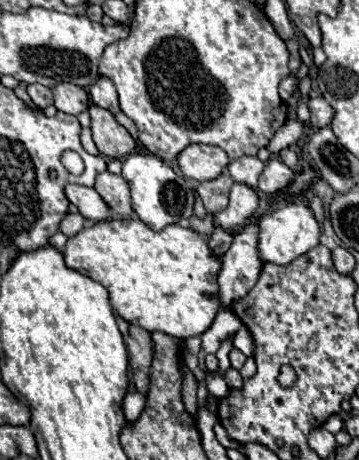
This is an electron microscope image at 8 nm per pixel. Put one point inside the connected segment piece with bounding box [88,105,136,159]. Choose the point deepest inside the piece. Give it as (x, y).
(112, 140)

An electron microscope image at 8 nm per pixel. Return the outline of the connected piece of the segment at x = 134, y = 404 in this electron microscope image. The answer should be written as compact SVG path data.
M138 391L128 393L126 399L124 399L124 415L126 415L126 419L138 419L138 415L144 409L144 403L146 403L146 397L142 393L138 393Z

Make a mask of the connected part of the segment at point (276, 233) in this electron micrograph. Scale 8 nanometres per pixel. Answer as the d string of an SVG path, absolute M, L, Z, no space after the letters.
M286 203L284 207L272 209L266 215L254 219L260 227L258 233L258 253L262 263L276 263L286 265L292 263L296 257L304 255L312 247L320 243L320 225L316 223L312 211L304 203Z

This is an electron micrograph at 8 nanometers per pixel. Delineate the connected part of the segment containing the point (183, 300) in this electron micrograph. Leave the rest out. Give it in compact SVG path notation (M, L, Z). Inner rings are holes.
M110 219L98 221L92 227L84 227L66 241L64 247L66 267L88 275L102 283L110 293L112 309L132 325L146 331L162 331L176 339L202 335L218 313L218 299L214 299L214 275L218 275L218 259L210 255L206 241L192 229L180 225L168 225L162 231L152 231L140 219Z

